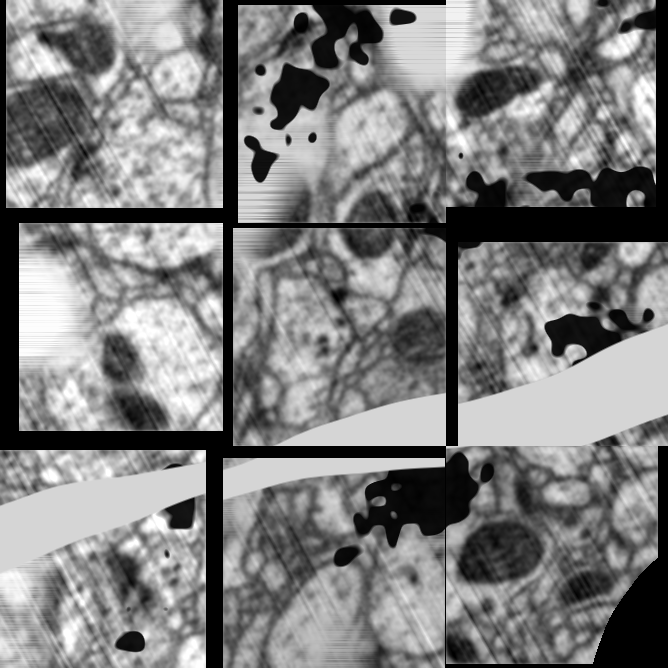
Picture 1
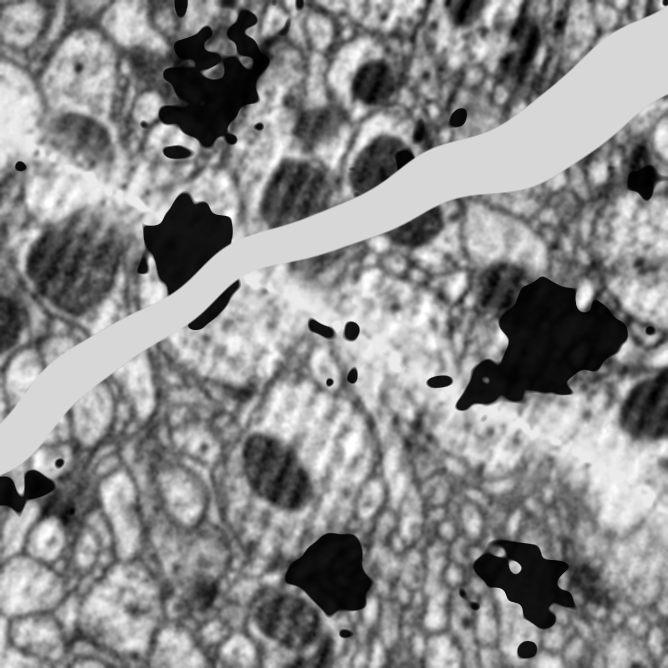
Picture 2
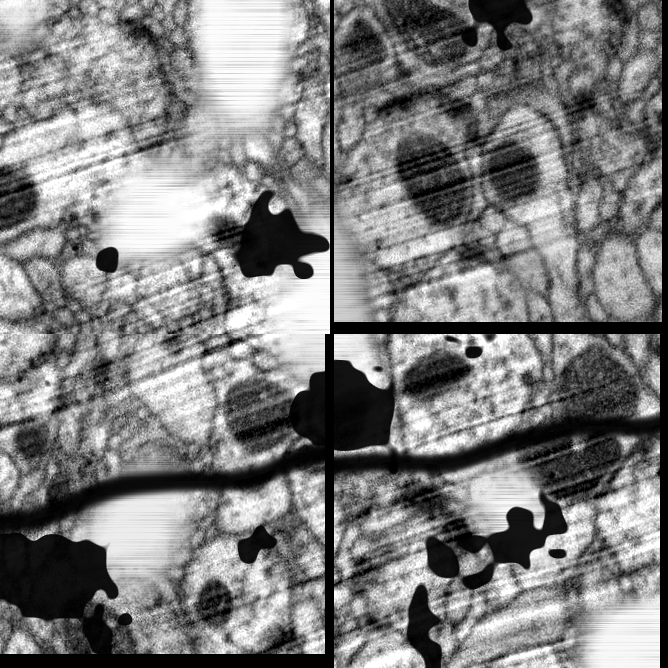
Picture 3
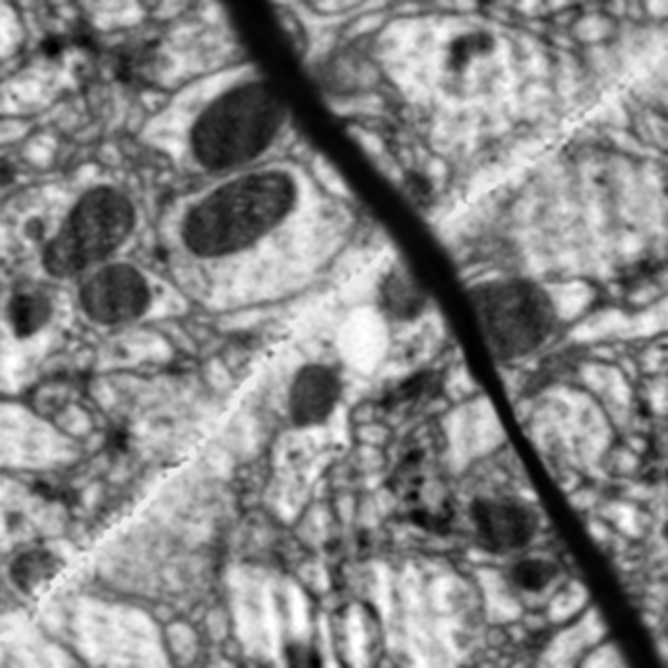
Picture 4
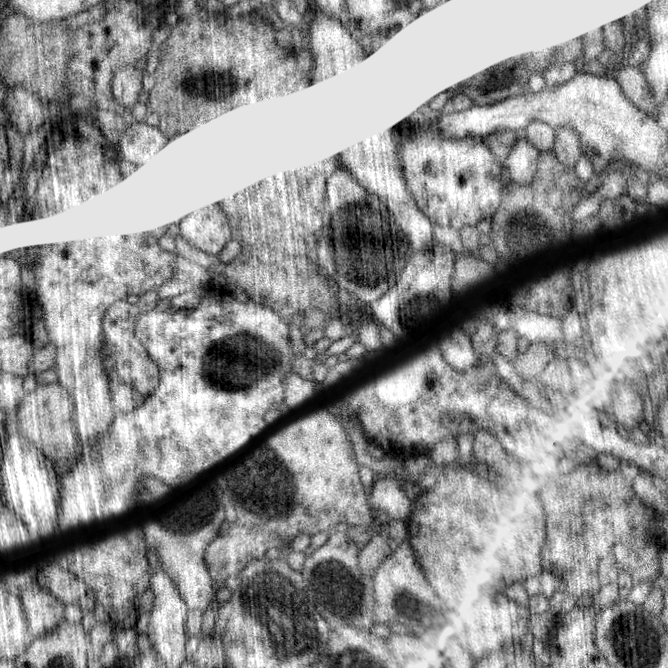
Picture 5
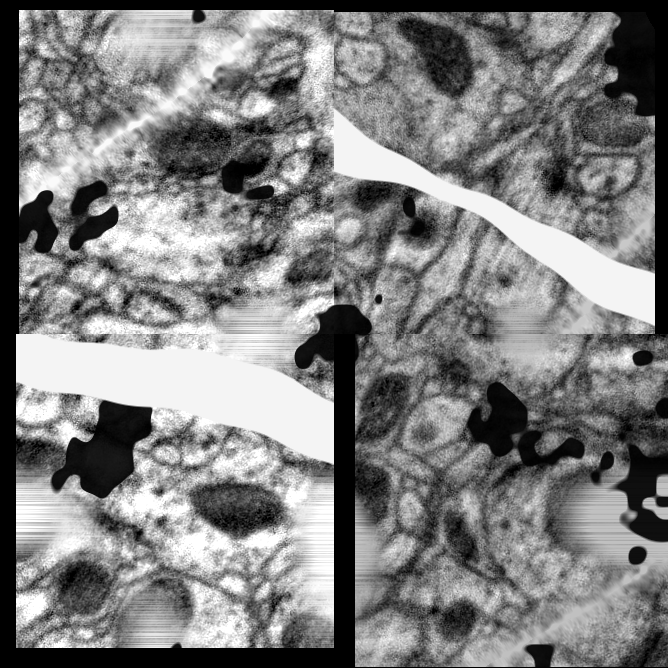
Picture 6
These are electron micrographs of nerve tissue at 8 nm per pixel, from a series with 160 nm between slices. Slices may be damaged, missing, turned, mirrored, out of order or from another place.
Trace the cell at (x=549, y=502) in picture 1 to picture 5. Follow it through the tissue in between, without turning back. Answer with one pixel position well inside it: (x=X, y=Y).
(x=626, y=410)

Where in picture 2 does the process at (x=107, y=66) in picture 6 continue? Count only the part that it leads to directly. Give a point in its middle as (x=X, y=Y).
(x=510, y=270)

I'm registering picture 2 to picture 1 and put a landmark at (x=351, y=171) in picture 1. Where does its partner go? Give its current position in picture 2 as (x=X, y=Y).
(x=351, y=130)

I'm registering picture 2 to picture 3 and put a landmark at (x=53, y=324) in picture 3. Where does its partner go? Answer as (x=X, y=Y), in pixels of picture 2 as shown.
(x=623, y=300)

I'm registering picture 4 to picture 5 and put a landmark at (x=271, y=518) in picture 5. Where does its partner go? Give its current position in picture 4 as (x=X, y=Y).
(x=193, y=222)

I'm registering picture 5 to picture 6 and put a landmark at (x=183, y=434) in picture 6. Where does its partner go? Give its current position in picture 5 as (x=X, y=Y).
(x=109, y=365)

